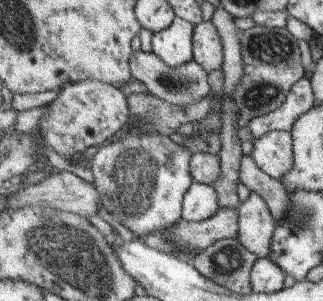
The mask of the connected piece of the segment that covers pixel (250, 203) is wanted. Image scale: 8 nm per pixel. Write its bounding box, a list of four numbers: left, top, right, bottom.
[238,192,277,258]

